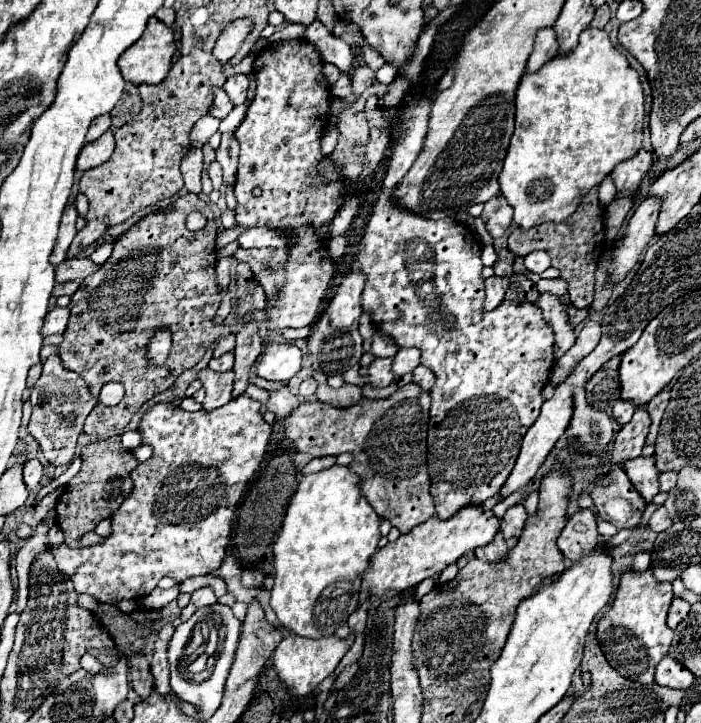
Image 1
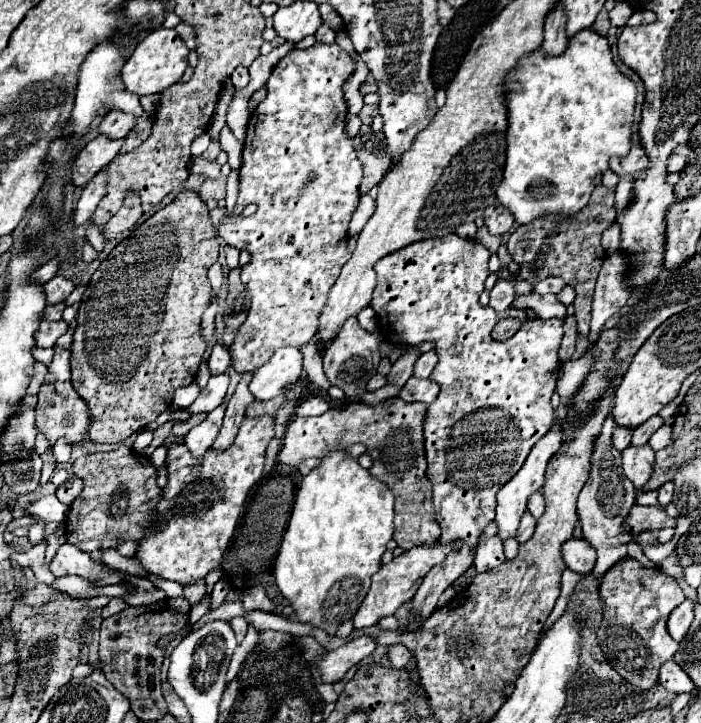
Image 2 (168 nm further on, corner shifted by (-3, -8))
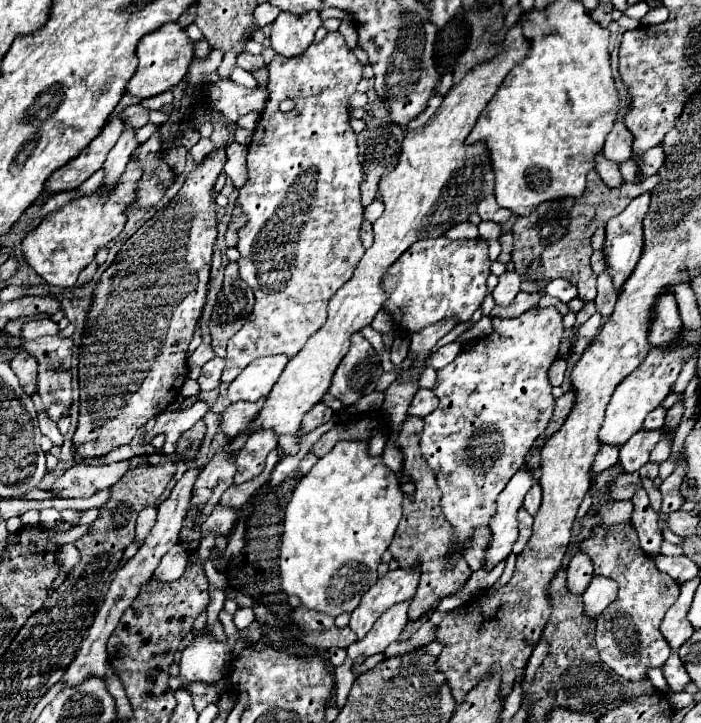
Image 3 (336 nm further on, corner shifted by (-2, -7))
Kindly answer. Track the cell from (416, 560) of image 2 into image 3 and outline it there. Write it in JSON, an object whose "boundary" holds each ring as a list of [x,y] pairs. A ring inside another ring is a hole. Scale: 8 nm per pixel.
{"boundary":[[[404,569],[388,571],[384,577],[380,577],[362,597],[360,605],[352,611],[350,629],[356,633],[356,639],[364,639],[370,627],[386,609],[414,597],[418,577],[420,577],[418,571],[404,571]]]}

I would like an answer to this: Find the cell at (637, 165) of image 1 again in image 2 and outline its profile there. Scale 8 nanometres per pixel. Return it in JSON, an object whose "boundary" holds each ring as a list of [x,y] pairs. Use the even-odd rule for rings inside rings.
{"boundary":[[[633,144],[631,152],[625,156],[625,158],[613,158],[611,160],[611,170],[623,178],[623,176],[635,176],[637,172],[643,172],[647,170],[649,166],[649,158],[645,154],[645,150],[637,144]]]}

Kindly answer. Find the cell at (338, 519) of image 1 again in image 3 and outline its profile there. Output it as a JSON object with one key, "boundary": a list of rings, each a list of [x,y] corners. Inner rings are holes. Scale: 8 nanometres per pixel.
{"boundary":[[[338,441],[336,447],[326,453],[324,457],[318,459],[318,463],[310,469],[310,473],[296,485],[294,493],[292,493],[292,499],[286,507],[286,517],[284,517],[284,533],[282,533],[282,545],[280,545],[280,577],[282,577],[282,587],[288,595],[298,595],[302,605],[308,607],[308,609],[314,609],[314,611],[324,611],[332,617],[340,615],[340,613],[350,613],[356,609],[356,605],[360,603],[362,595],[374,585],[374,581],[378,579],[378,565],[380,565],[380,559],[382,559],[382,553],[388,549],[392,537],[394,537],[394,531],[398,527],[398,521],[402,517],[402,497],[404,493],[400,491],[400,481],[398,477],[382,463],[382,455],[378,457],[372,457],[368,455],[368,441]]]}

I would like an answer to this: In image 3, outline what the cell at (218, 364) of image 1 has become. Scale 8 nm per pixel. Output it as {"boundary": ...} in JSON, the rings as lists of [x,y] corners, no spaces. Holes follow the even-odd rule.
{"boundary":[[[196,401],[190,409],[184,409],[184,411],[162,411],[158,417],[156,417],[156,425],[152,431],[156,431],[158,435],[160,433],[166,433],[166,443],[162,447],[162,453],[166,455],[172,455],[176,451],[176,445],[178,445],[178,439],[184,431],[188,431],[196,421],[200,421],[208,411],[208,405],[202,403],[202,401]]]}

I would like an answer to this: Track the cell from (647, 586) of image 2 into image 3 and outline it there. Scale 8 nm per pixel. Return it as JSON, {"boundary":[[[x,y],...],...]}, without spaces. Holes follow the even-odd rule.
{"boundary":[[[620,525],[620,529],[592,529],[590,537],[580,543],[580,551],[594,563],[594,575],[610,577],[618,583],[618,597],[596,619],[596,647],[600,659],[614,669],[620,677],[640,681],[646,677],[646,669],[662,667],[672,649],[660,633],[660,623],[666,611],[674,605],[680,585],[670,575],[658,571],[652,557],[648,557],[638,543],[636,529],[632,525]]]}

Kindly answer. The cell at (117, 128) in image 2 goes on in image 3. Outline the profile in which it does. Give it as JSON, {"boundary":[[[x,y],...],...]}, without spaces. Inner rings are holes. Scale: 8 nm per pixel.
{"boundary":[[[130,105],[130,107],[126,107],[126,109],[122,111],[122,115],[124,115],[124,121],[126,121],[128,125],[140,129],[140,127],[144,127],[144,125],[148,123],[148,111],[150,111],[150,109],[146,109],[146,107],[142,107],[142,105]]]}

